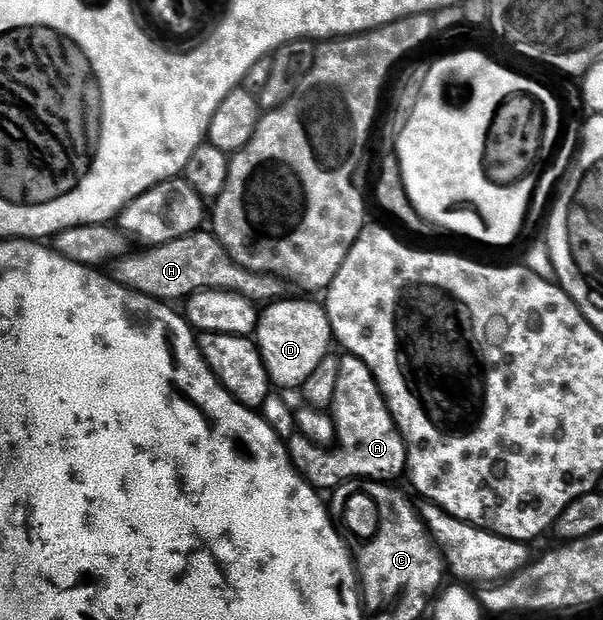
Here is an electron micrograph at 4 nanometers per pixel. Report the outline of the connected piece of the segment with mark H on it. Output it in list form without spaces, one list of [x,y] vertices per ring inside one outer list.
[[[210,231],[184,235],[184,239],[146,247],[141,251],[143,253],[131,252],[113,266],[113,280],[120,282],[125,289],[154,297],[158,301],[178,303],[201,289],[223,289],[229,293],[239,293],[255,303],[270,303],[283,296],[284,287],[279,280],[240,267]]]

